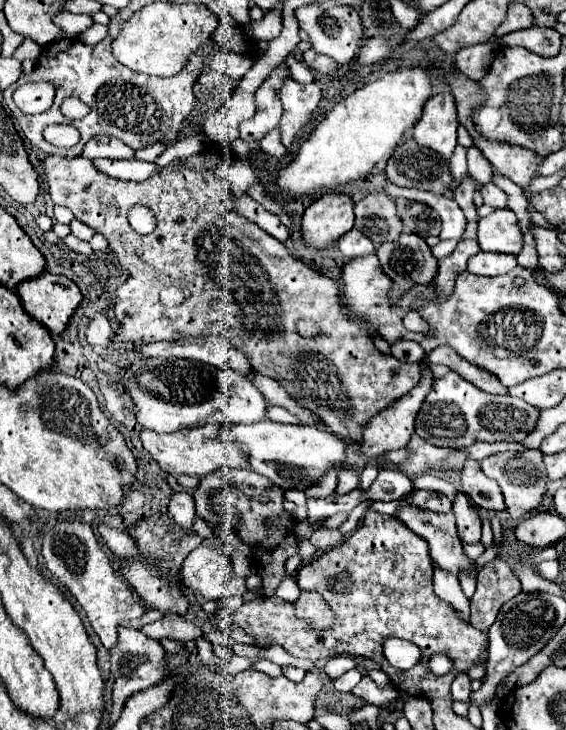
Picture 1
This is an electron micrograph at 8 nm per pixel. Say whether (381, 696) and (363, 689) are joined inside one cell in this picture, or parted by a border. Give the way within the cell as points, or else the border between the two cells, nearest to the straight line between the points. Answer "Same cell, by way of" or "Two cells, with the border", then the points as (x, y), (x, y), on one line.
Same cell, by way of (372, 691)

